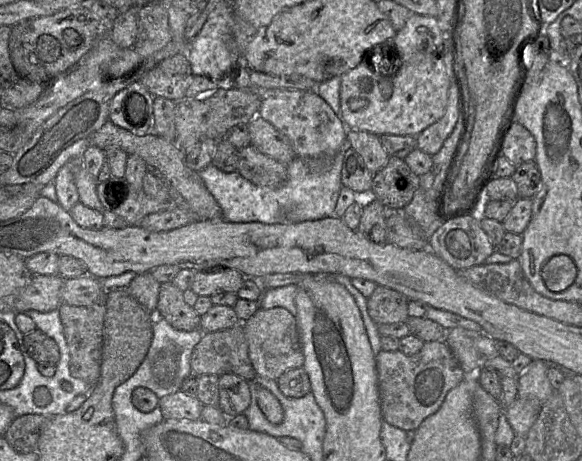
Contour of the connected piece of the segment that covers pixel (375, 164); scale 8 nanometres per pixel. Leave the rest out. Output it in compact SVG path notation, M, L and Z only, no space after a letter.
M347 129L347 144L363 158L366 167L375 174L388 162L390 155L381 143L380 136L361 130Z

